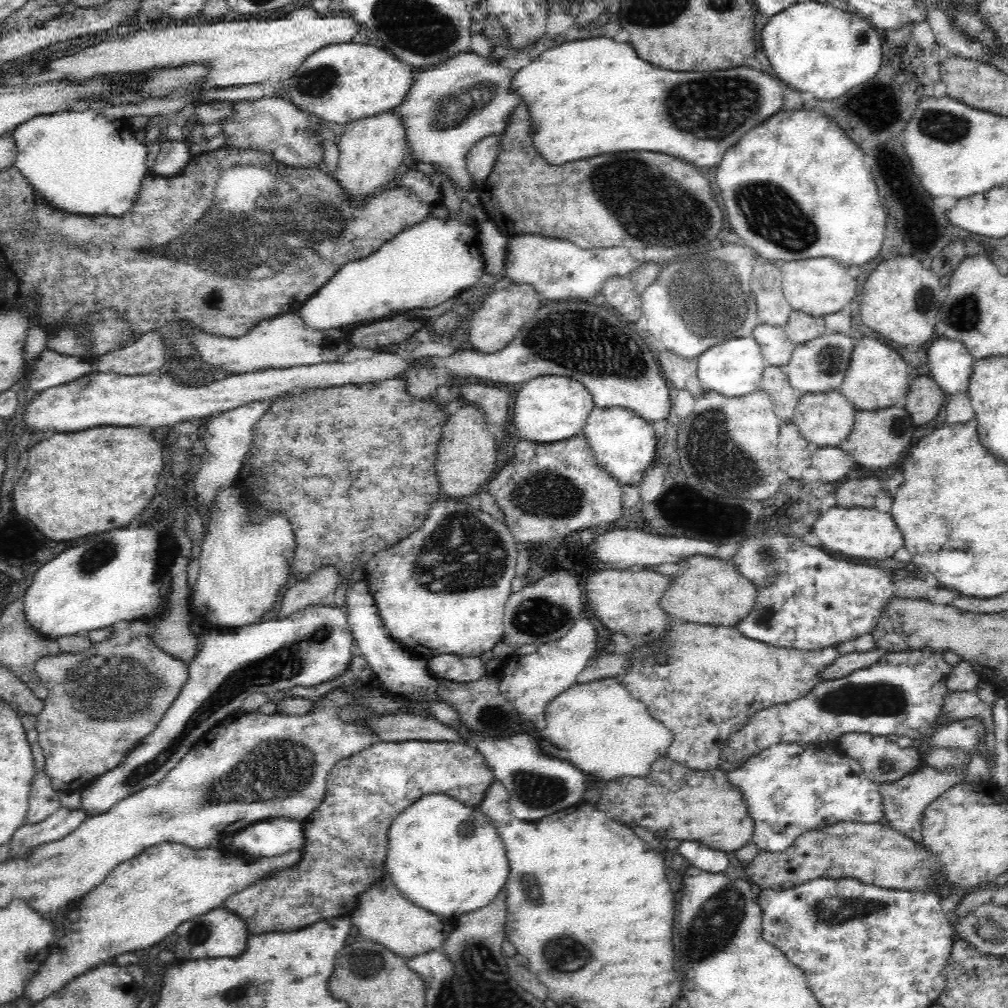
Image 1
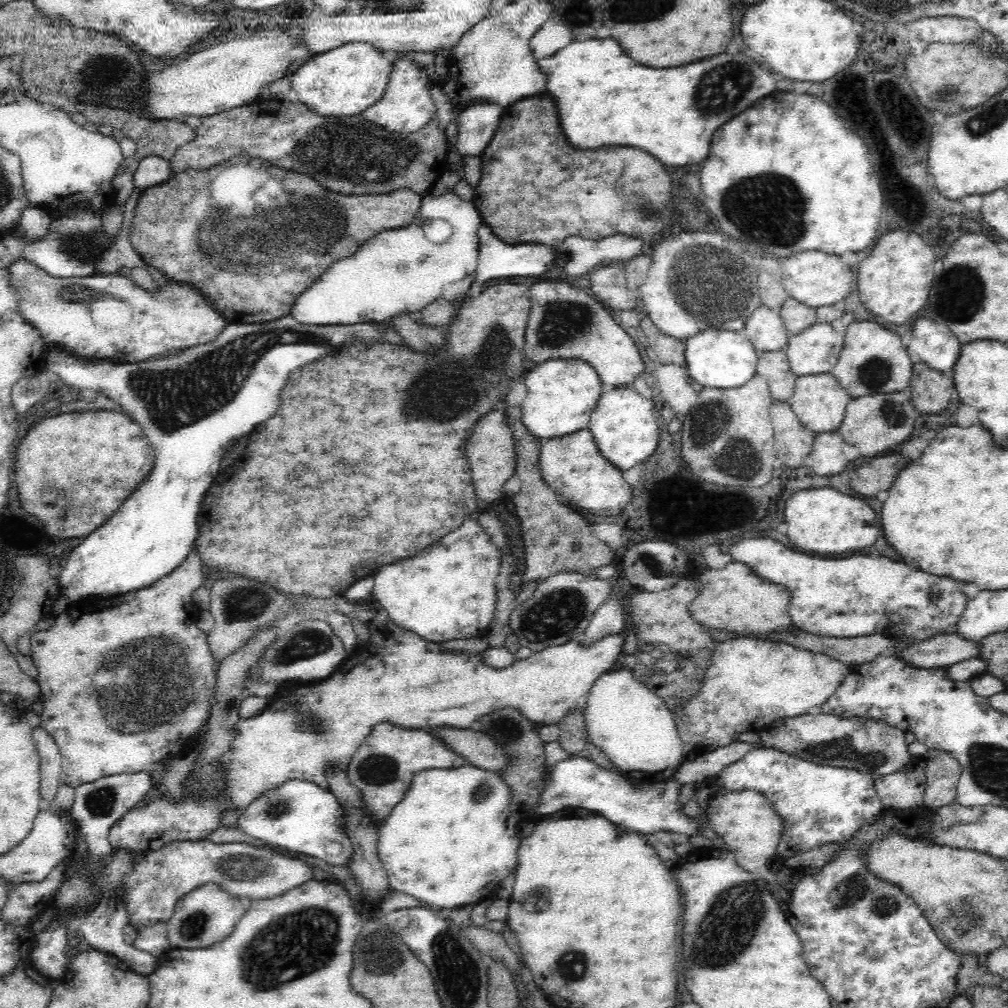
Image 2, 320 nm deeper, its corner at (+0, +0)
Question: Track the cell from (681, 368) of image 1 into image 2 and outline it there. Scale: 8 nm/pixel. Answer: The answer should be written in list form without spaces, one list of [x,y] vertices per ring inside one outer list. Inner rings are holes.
[[[645,313],[642,316],[640,328],[646,334],[648,342],[652,344],[652,356],[656,356],[656,360],[660,360],[660,364],[677,364],[686,367],[686,361],[684,360],[686,340],[667,336]]]

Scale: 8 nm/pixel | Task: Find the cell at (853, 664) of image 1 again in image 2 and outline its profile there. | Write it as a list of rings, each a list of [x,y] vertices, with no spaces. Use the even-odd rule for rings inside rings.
[[[956,632],[937,634],[909,647],[900,652],[898,658],[918,669],[942,668],[964,660],[980,659],[982,656],[979,641],[967,640]]]

